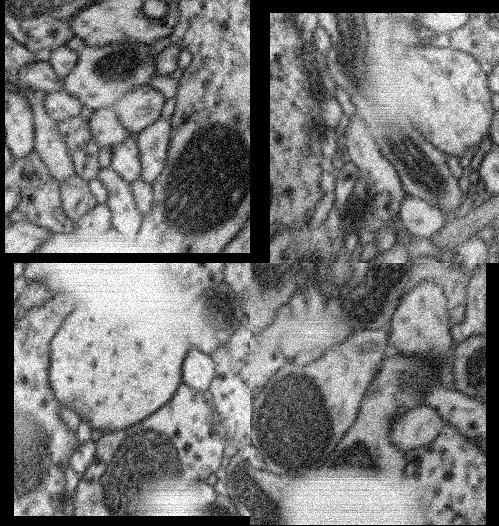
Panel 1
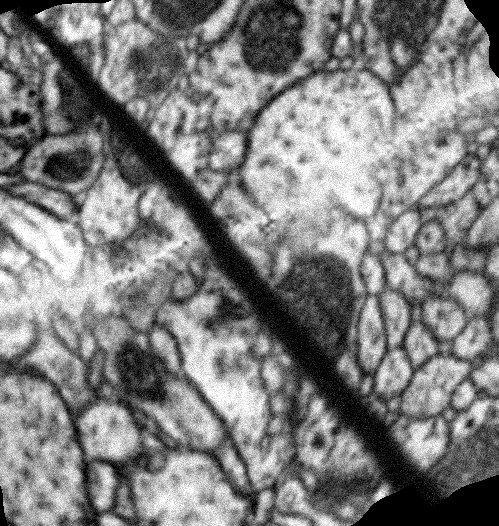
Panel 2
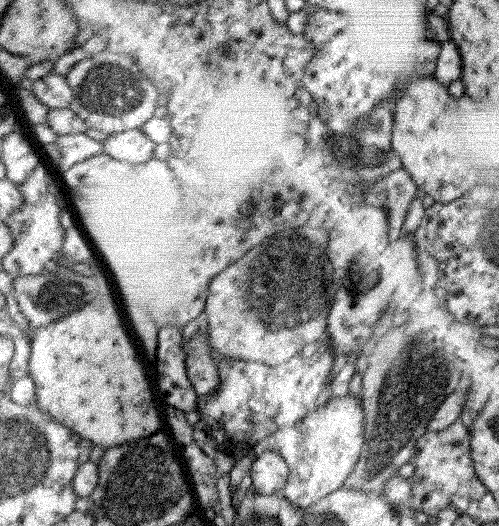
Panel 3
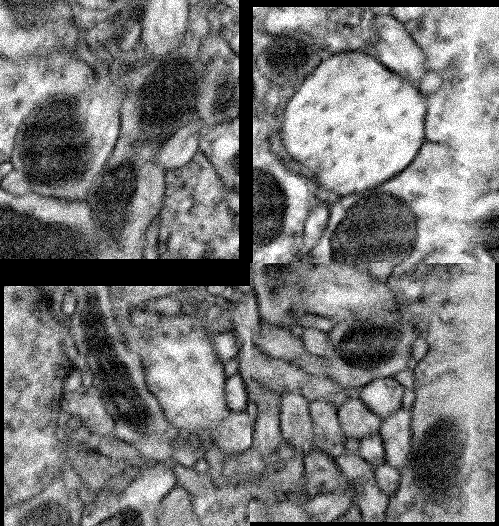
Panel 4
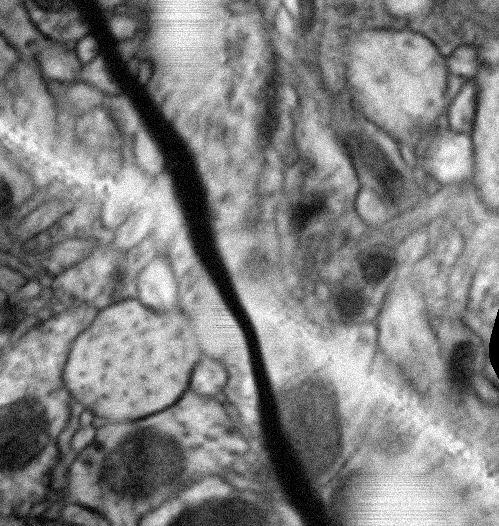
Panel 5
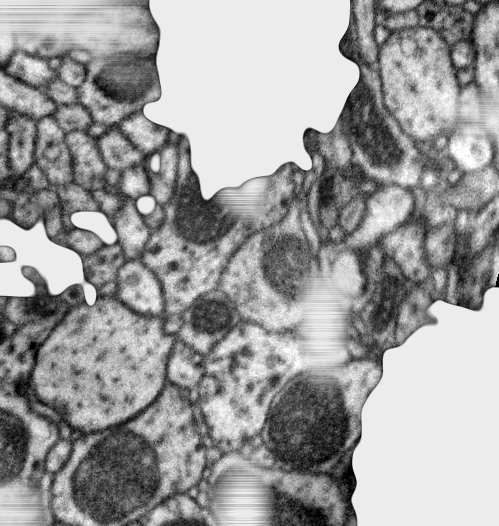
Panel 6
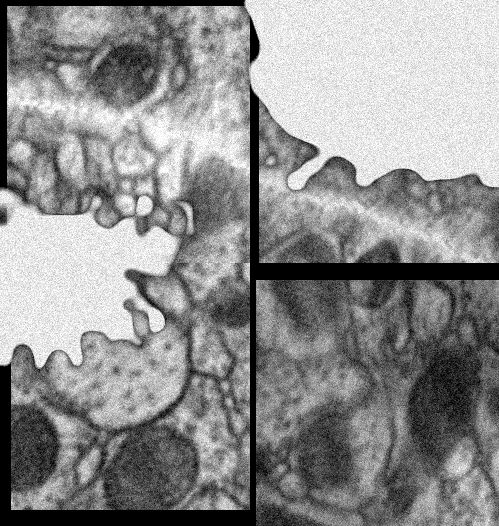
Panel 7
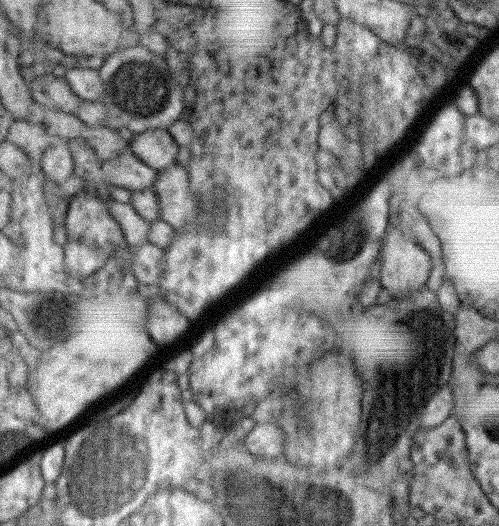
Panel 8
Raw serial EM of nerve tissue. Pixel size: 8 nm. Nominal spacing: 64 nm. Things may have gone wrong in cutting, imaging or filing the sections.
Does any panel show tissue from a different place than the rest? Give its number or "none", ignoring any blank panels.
none

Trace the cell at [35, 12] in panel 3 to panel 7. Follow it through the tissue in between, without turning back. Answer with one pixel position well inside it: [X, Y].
[80, 19]

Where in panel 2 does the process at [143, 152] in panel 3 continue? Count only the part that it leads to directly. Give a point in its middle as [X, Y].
[391, 375]

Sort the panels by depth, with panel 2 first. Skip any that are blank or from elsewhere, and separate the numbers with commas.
2, 5, 1, 6, 4, 7, 8, 3

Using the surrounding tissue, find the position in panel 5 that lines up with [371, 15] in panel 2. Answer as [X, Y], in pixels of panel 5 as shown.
[46, 445]

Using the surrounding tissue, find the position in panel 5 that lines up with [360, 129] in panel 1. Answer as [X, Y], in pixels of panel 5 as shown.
[314, 121]

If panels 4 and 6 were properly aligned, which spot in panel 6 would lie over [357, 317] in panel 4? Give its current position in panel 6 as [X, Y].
[119, 48]

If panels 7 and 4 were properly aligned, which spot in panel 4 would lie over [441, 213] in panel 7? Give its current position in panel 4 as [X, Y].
[209, 479]

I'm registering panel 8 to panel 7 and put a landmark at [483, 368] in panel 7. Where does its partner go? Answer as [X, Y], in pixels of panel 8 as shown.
[462, 325]

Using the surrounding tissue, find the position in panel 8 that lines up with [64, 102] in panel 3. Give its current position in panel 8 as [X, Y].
[97, 96]

